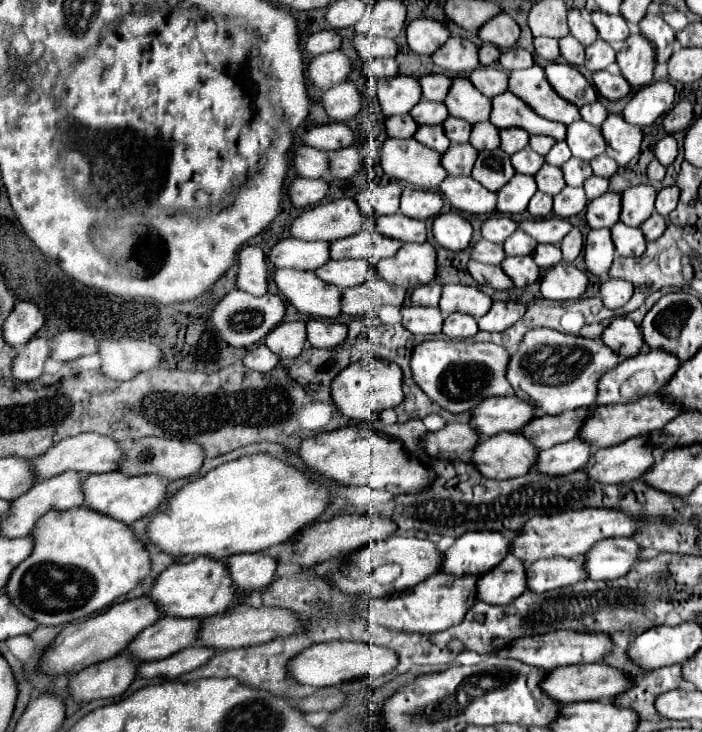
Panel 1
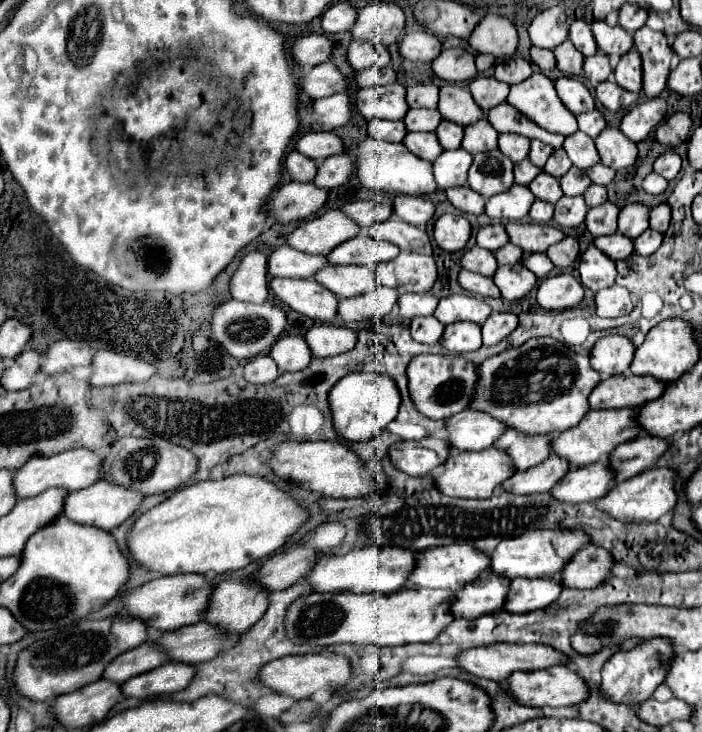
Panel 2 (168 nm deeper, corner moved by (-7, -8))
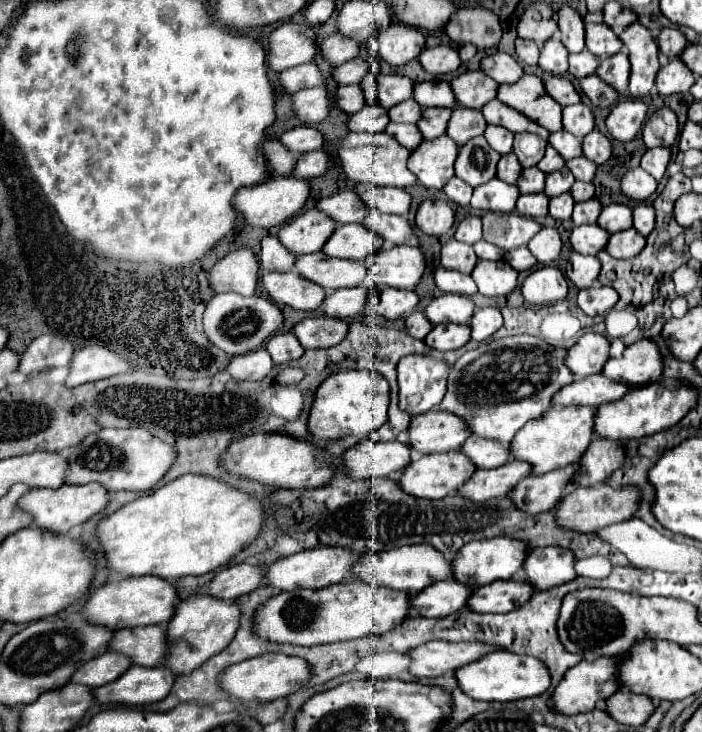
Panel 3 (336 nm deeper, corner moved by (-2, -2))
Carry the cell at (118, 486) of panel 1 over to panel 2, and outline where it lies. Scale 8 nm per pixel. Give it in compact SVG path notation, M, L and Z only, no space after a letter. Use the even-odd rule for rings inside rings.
M99 480L89 488L71 492L65 500L65 514L67 514L67 518L71 518L79 524L113 530L119 524L123 524L143 504L143 498L145 496L139 492L131 492L129 488L119 488L117 484L111 484L109 480Z

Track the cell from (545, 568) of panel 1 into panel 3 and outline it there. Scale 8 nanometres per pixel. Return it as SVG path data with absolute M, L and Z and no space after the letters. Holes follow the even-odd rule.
M496 580L474 588L466 608L476 614L506 614L520 608L532 594L524 580Z

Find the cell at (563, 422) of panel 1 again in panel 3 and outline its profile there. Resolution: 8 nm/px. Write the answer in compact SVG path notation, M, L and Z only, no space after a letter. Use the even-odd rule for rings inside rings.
M466 438L466 442L460 446L460 452L474 462L476 468L496 468L502 466L506 460L512 460L510 450L506 450L504 444L494 440L482 440L482 438Z

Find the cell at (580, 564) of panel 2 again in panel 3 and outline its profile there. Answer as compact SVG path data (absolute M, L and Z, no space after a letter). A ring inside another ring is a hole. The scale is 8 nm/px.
M558 546L532 548L522 564L526 580L534 590L546 590L570 582L574 572L574 554Z

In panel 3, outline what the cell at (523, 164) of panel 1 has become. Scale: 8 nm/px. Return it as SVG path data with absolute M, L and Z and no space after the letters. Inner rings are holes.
M512 152L506 154L506 156L502 156L502 158L498 160L496 176L498 176L500 180L504 180L504 182L508 182L508 184L516 184L520 172L522 172L522 166L520 166L518 158L516 158Z

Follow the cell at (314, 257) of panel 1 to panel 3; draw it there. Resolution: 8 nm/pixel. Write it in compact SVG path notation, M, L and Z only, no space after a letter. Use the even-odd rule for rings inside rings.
M266 236L262 240L262 250L260 250L260 266L264 270L276 270L276 272L286 272L292 270L296 262L296 256L288 252L276 236Z

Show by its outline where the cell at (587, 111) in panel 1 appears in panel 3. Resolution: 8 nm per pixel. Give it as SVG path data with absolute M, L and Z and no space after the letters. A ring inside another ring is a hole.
M586 104L566 106L562 110L562 126L566 132L582 138L594 130L594 116Z

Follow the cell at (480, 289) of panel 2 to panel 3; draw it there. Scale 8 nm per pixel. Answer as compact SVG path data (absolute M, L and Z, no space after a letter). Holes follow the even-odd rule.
M438 268L436 274L434 274L434 284L444 294L464 294L464 296L476 294L474 280L468 274L462 274L462 272L456 272L456 270Z

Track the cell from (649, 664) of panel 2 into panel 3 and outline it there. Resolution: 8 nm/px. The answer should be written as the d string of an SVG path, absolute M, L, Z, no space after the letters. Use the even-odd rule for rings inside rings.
M598 658L594 662L580 662L576 666L572 666L562 682L558 684L558 688L552 694L552 710L566 714L566 716L574 716L586 710L594 710L598 700L608 698L610 694L614 694L616 690L620 690L620 682L614 678L614 666L618 664L618 658Z

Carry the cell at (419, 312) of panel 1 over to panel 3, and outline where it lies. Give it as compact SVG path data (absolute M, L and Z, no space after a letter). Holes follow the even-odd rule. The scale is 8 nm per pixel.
M414 312L406 318L406 330L412 338L418 338L418 340L424 340L428 336L428 332L432 330L432 324L424 318L422 312Z

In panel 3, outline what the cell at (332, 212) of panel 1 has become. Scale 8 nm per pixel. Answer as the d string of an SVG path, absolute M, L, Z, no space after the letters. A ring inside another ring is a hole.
M312 208L282 226L278 238L294 256L302 256L322 250L326 238L330 238L334 228L334 220L330 220L318 208Z

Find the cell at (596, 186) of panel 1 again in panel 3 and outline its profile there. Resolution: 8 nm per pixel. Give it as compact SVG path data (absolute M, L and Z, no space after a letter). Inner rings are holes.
M574 182L574 186L570 188L570 194L572 194L574 202L590 200L594 196L594 184L590 184L590 182Z

